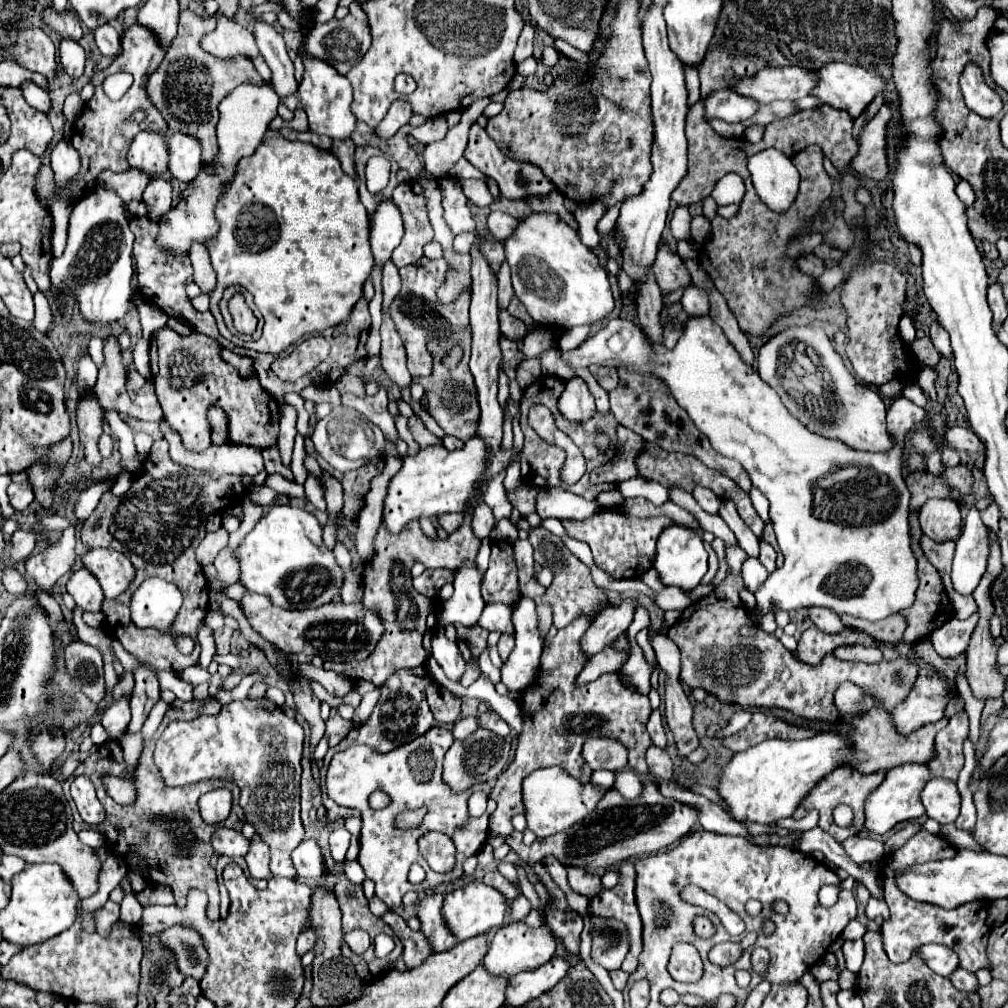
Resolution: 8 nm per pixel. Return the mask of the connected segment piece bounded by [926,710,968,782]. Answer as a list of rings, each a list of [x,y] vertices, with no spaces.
[[[962,710],[954,714],[948,726],[936,734],[934,758],[926,764],[930,768],[930,776],[956,782],[958,772],[964,766],[962,744],[966,736],[968,736],[968,714],[966,710]]]

